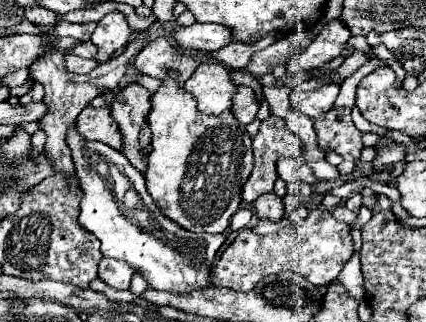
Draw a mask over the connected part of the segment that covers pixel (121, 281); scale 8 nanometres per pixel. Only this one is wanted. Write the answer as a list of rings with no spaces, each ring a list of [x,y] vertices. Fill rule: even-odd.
[[[105,258],[99,262],[99,278],[115,290],[129,290],[131,278],[133,278],[133,268],[125,262]]]

